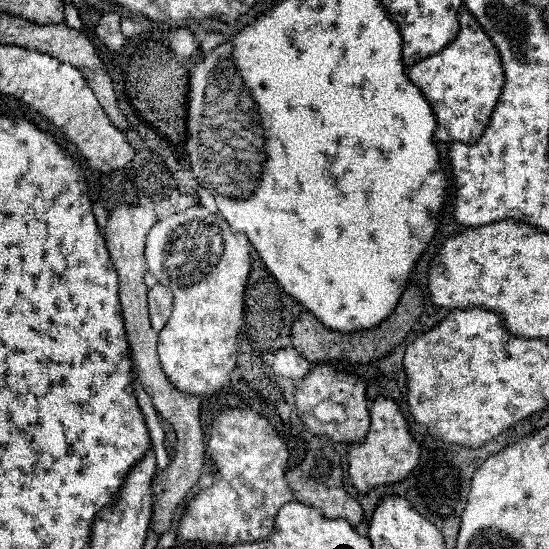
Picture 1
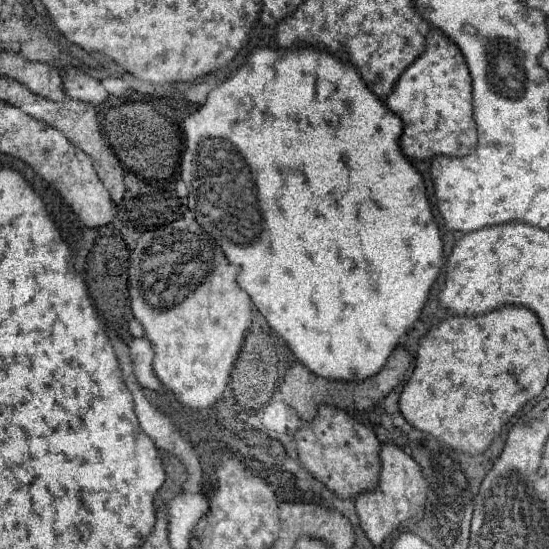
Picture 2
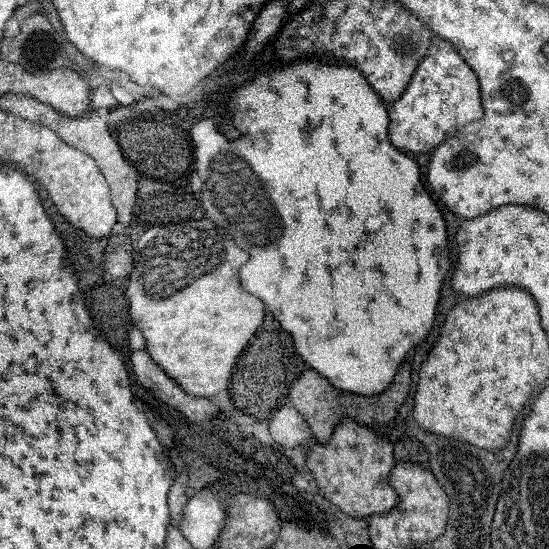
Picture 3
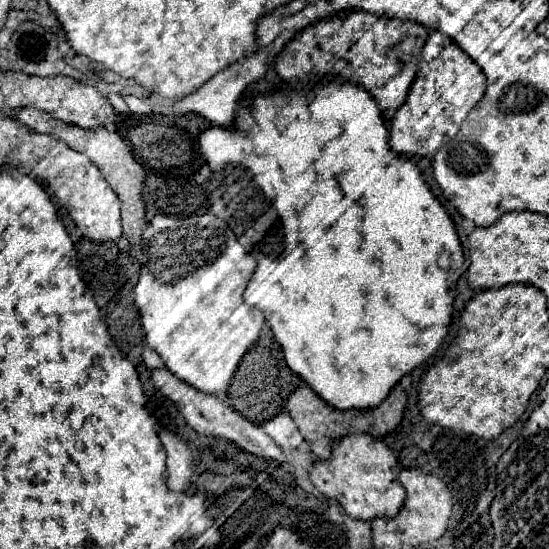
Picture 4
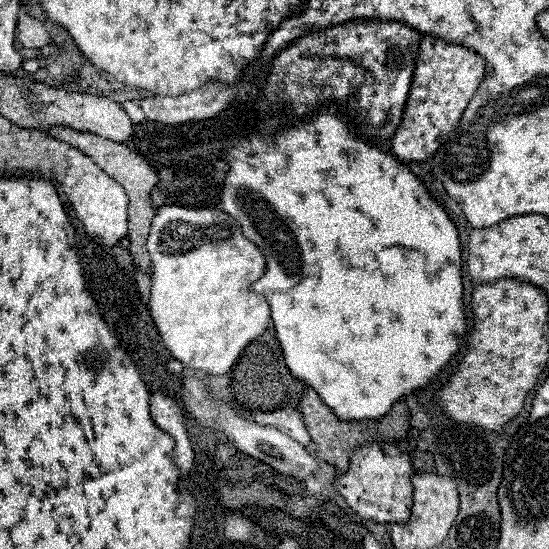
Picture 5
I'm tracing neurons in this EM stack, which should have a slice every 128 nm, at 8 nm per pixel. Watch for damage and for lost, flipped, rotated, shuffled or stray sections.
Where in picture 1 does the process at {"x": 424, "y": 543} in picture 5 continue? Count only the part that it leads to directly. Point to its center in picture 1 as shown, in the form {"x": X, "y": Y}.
{"x": 390, "y": 454}

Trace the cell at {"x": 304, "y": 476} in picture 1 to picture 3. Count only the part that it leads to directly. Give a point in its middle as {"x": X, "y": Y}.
{"x": 297, "y": 547}

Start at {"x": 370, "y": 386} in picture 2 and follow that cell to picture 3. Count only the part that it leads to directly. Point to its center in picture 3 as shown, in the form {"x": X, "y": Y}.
{"x": 324, "y": 408}

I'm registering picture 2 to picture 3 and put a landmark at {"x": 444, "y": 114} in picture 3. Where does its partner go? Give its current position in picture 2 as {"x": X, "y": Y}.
{"x": 443, "y": 114}

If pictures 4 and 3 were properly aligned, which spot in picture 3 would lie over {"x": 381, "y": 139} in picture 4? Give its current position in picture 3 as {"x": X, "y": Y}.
{"x": 381, "y": 134}

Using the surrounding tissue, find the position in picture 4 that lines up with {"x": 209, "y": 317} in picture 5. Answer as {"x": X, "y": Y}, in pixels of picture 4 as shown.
{"x": 208, "y": 325}

